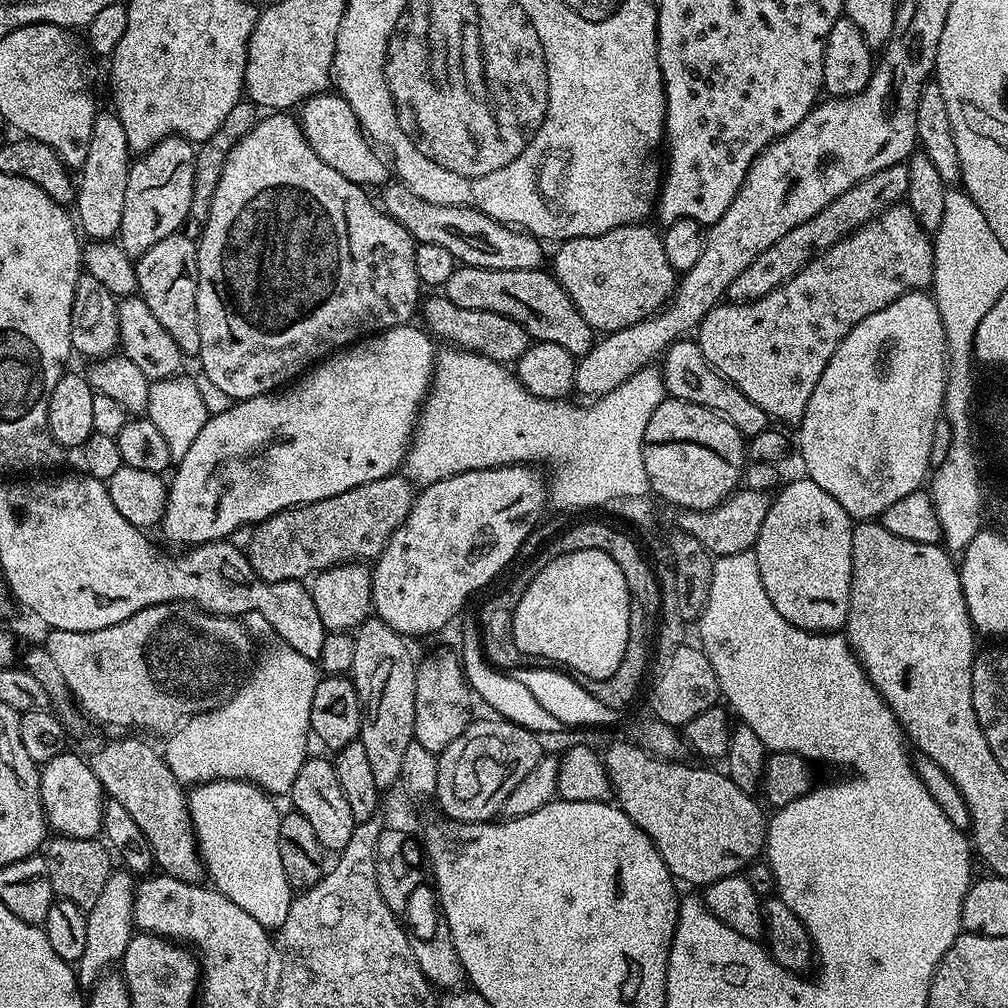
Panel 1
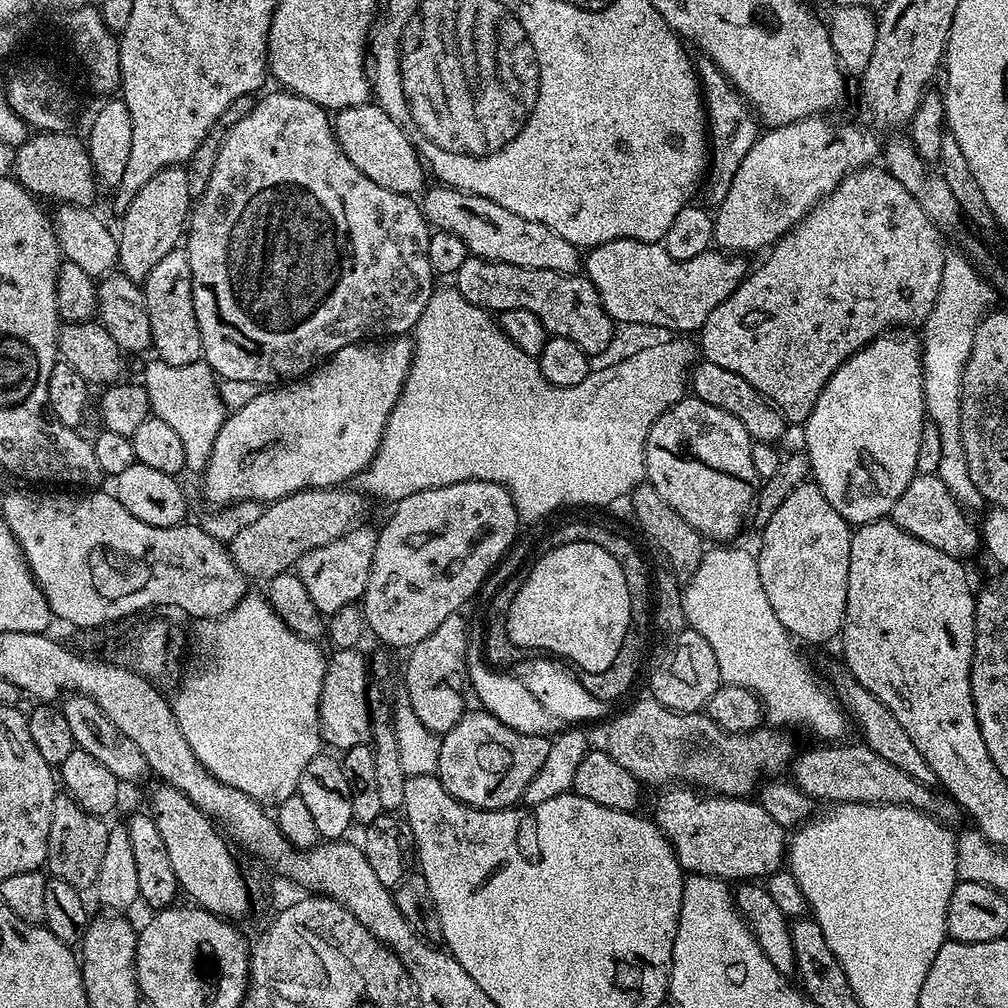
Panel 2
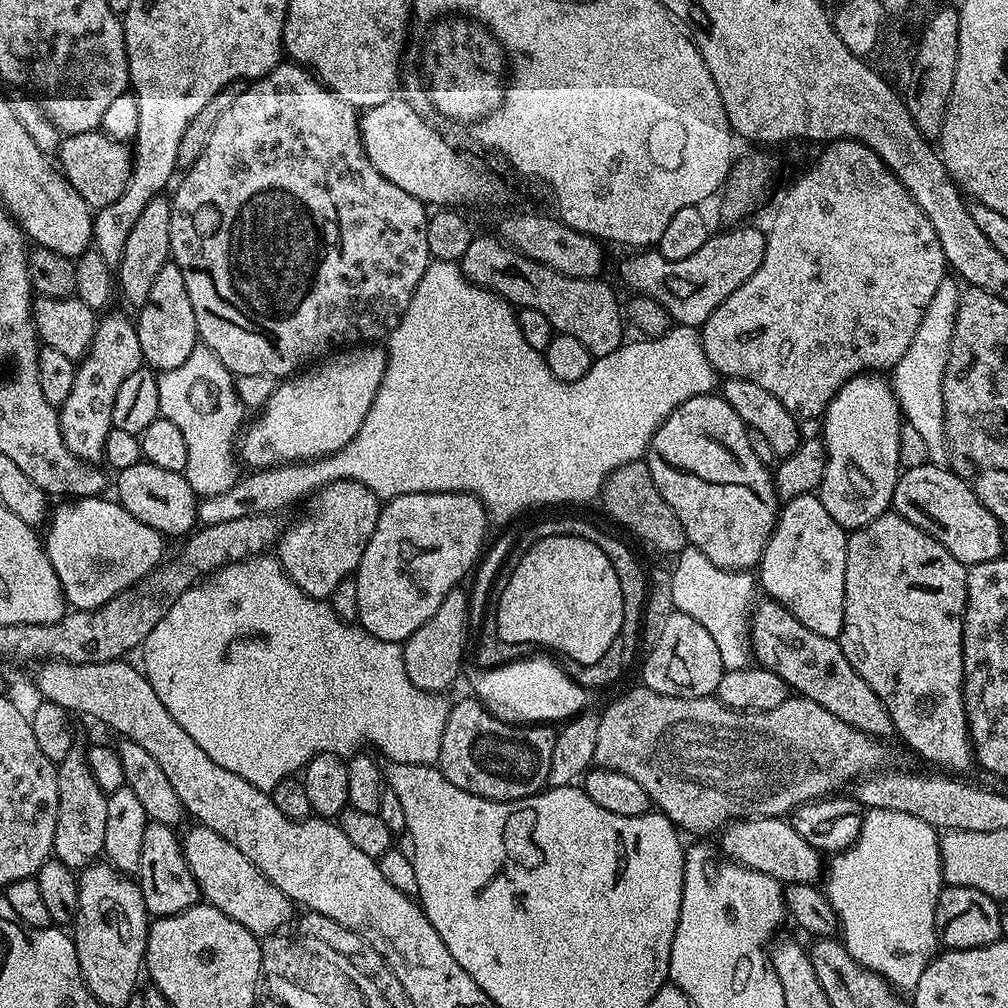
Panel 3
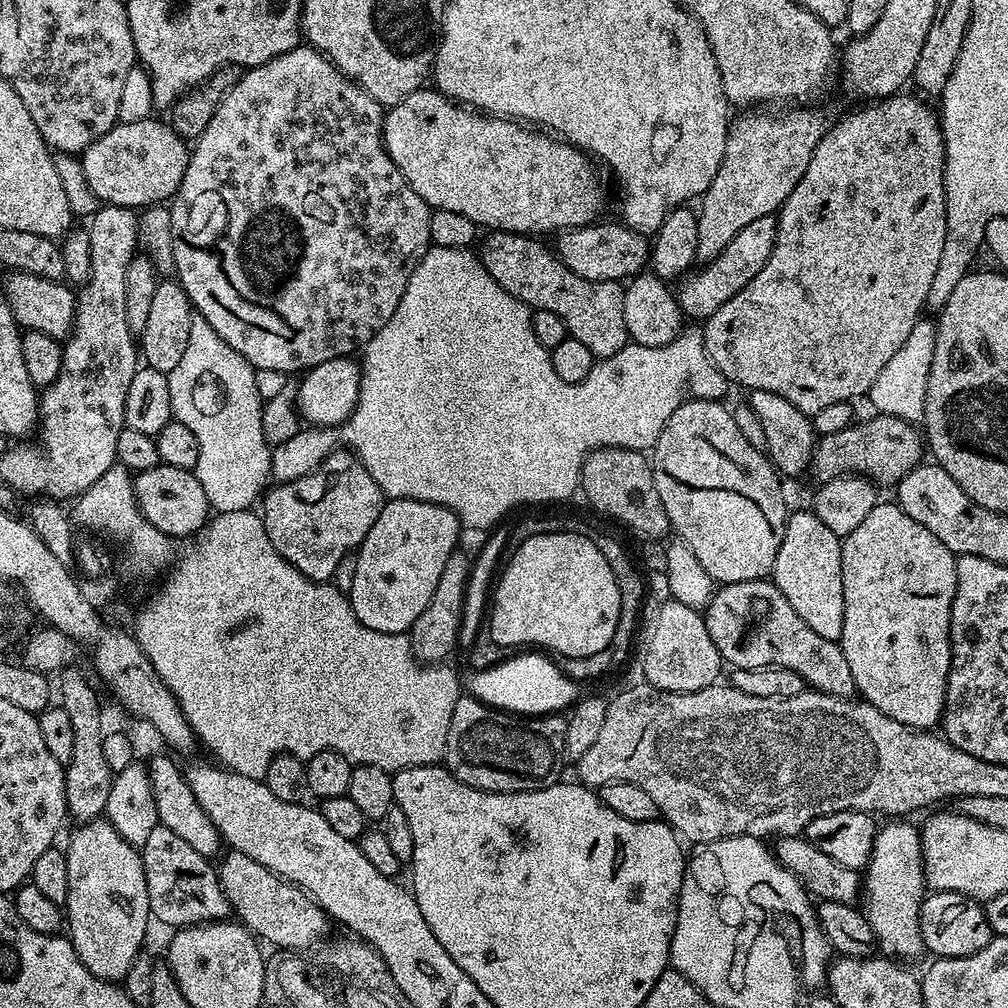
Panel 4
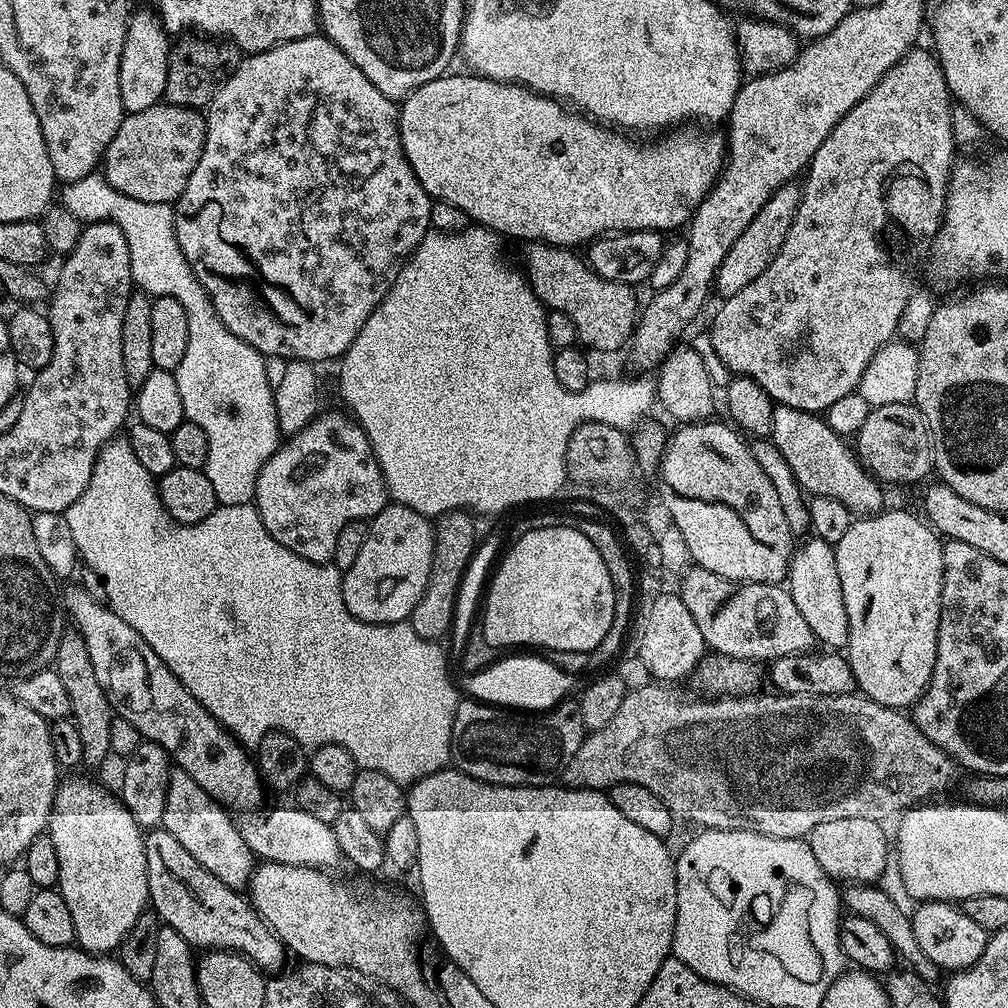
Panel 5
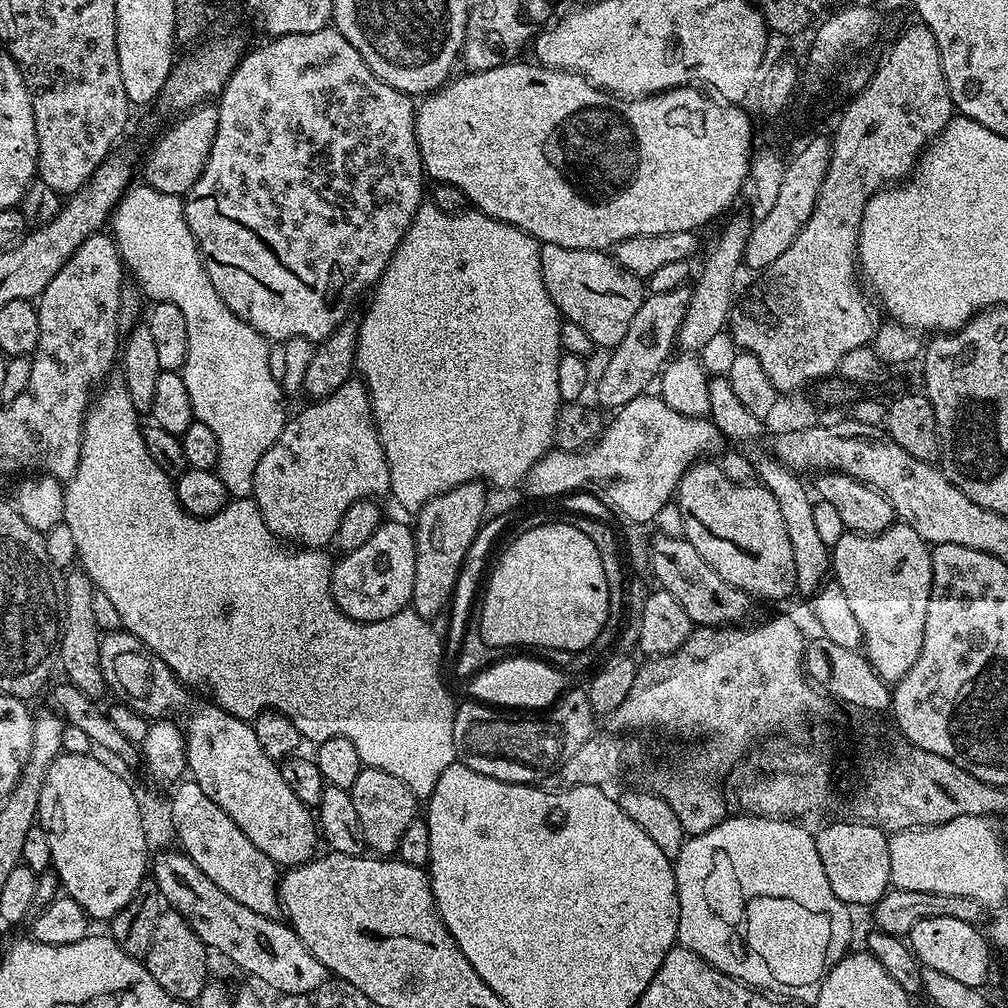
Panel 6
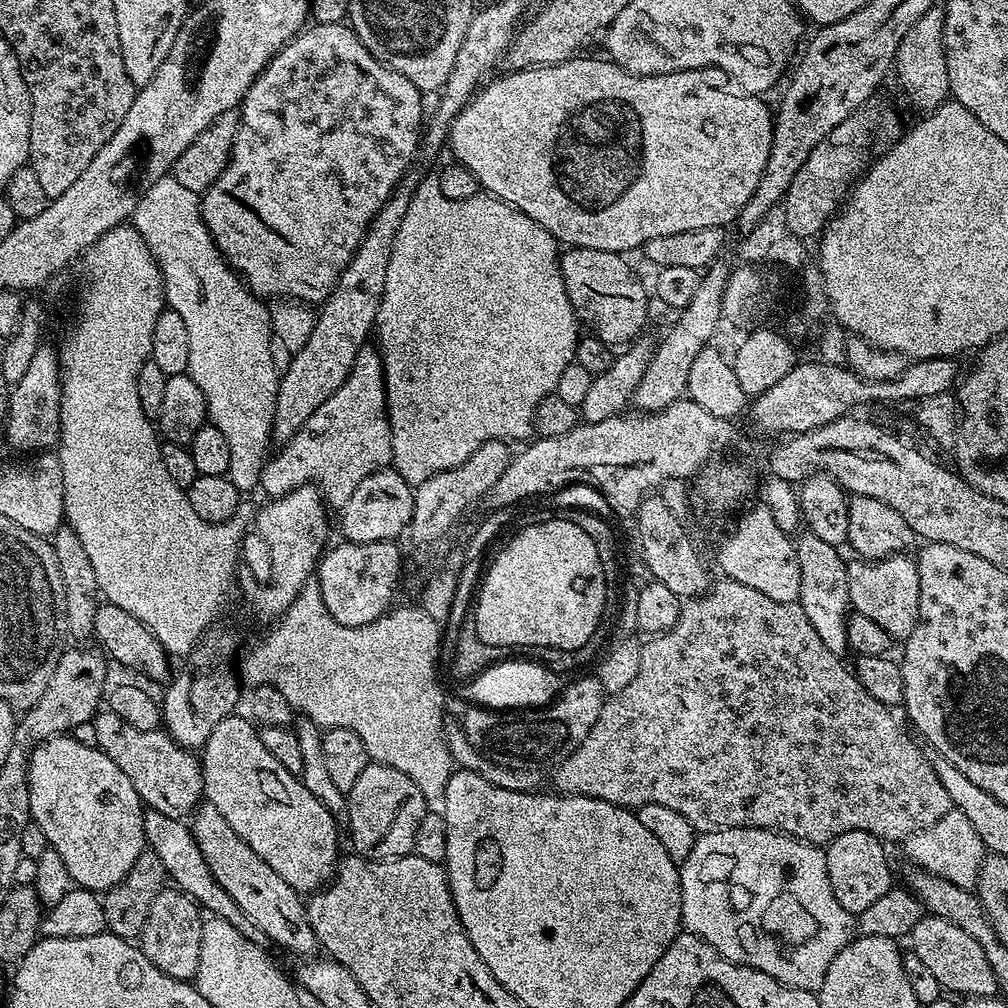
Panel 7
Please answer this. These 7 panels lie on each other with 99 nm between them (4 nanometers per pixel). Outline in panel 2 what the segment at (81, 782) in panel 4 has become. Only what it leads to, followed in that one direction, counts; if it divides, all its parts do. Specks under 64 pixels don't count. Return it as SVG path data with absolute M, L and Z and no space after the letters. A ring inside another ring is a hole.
M67 794L57 795L54 814L50 814L47 871L55 879L70 882L70 886L81 890L91 889L98 878L98 870L102 870L108 830L109 825L101 817L90 815L77 800Z

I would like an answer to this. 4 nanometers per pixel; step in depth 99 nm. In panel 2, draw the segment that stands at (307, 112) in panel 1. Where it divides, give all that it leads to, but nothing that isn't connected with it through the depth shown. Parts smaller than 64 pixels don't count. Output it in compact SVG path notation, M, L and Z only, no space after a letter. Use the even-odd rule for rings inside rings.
M369 102L339 109L334 116L334 127L336 141L342 146L346 158L350 158L370 182L378 182L378 186L386 186L391 192L405 194L419 193L425 187L426 168L417 149L403 127L396 124L379 104Z

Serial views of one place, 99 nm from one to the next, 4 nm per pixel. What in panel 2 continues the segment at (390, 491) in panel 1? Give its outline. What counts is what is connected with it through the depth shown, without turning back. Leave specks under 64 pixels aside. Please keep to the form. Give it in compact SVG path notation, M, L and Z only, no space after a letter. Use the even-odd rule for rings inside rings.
M348 486L303 488L286 498L271 501L250 526L231 540L232 561L247 577L272 581L278 574L289 571L302 554L326 546L357 527L356 519L364 512L365 497L356 492L351 492Z

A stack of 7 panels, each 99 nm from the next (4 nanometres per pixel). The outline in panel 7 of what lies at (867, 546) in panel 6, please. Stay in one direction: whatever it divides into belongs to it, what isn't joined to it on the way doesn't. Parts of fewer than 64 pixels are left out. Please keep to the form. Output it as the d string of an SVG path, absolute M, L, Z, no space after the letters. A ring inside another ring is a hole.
M901 554L871 562L857 559L855 563L848 564L851 607L866 618L870 618L870 622L878 622L878 626L882 626L882 630L886 630L886 634L891 636L893 641L903 641L914 630L918 618L918 570L915 559L911 555Z

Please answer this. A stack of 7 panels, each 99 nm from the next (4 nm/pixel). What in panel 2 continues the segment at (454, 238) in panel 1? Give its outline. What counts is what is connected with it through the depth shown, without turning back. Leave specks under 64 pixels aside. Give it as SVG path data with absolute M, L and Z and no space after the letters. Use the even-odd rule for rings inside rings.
M429 187L423 193L424 200L419 201L424 217L433 229L458 234L471 255L483 260L501 260L514 266L538 270L569 274L581 271L581 249L566 242L566 238L554 234L550 226L542 226L542 222L530 222L530 218L518 218L518 214L510 214L510 210L498 206L496 202L490 202L490 198L482 198L478 194L470 194L457 188L435 187Z

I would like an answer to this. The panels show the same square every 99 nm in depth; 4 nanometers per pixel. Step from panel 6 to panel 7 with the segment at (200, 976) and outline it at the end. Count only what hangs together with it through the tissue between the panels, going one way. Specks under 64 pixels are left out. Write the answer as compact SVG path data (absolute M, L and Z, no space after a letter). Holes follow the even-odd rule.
M166 886L158 898L154 898L154 906L150 906L146 926L138 937L138 947L150 962L154 962L154 966L158 966L158 970L162 970L162 974L191 981L198 970L198 954L202 954L203 925L200 905L179 888Z

